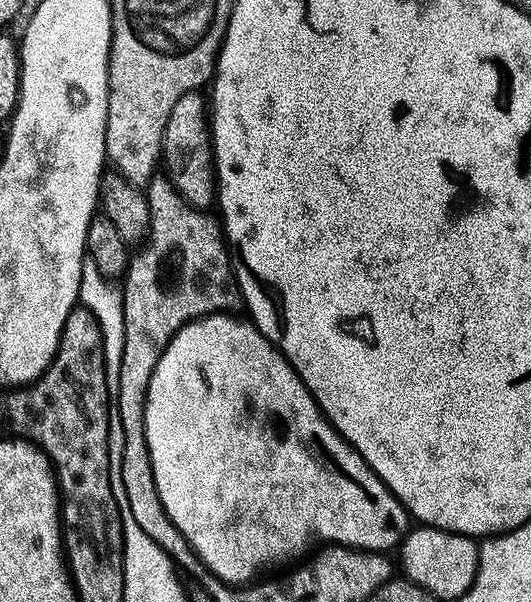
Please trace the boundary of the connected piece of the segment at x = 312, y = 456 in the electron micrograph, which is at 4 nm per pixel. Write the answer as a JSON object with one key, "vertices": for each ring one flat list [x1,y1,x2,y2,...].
{"vertices":[[230,313,207,314,195,318,179,327,179,331,167,342,163,354,157,360,155,370,151,373,151,383,145,387,147,403,142,403,143,423,147,437,147,451,151,457,153,480,165,504,169,520,185,536,194,557,204,567,211,569,214,577,228,584,247,584,262,572,266,566,275,566,278,562,287,562,298,554,303,554,314,542,350,546,360,550,387,552,400,545,401,539,408,533,409,515,395,495,384,486,376,474,371,471,366,460,339,435,339,431,328,422,327,417,315,402,315,397,299,378,299,373,291,361,278,350,250,321,242,322]]}

